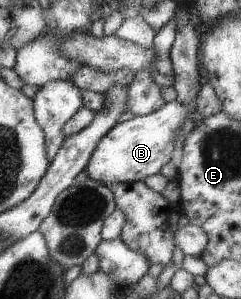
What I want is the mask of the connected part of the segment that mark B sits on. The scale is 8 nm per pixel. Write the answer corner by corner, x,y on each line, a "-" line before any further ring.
175,100
165,102
155,111
111,126
97,140
82,171
89,179
106,185
113,182
133,183
156,174
171,158
179,125
185,118
195,117
194,101
185,104

